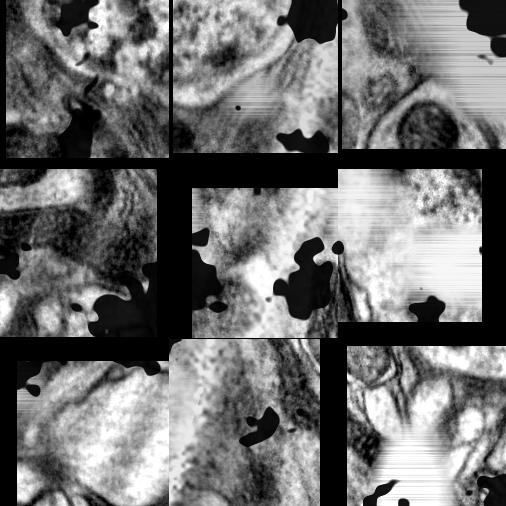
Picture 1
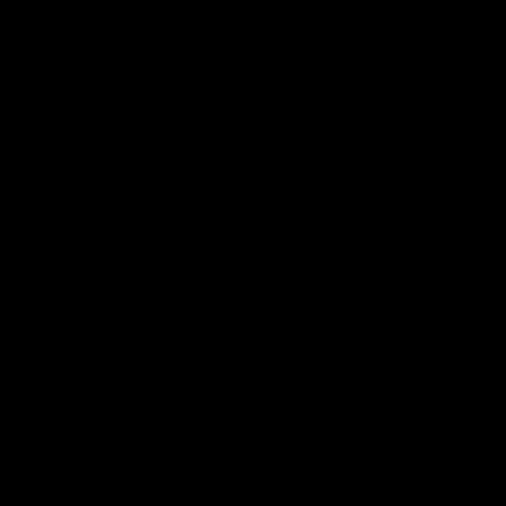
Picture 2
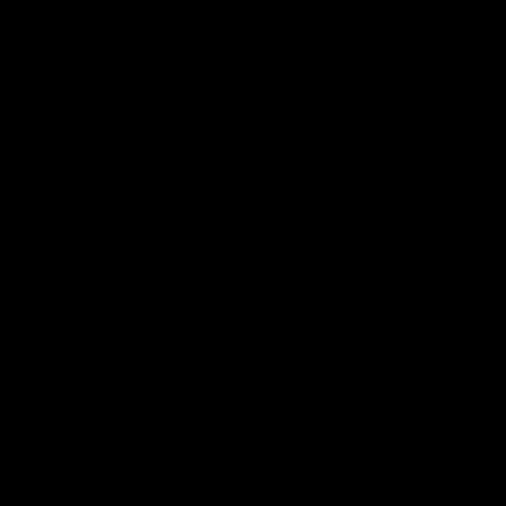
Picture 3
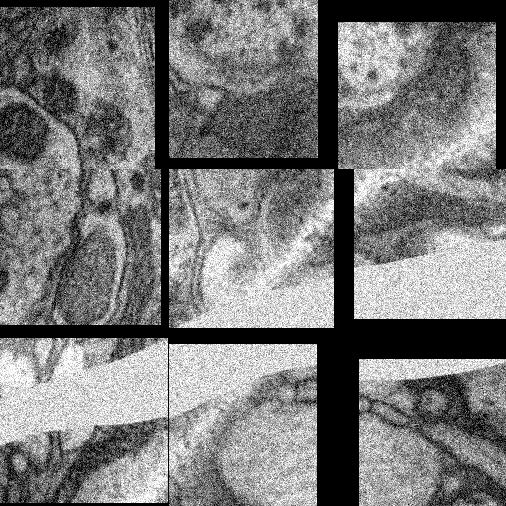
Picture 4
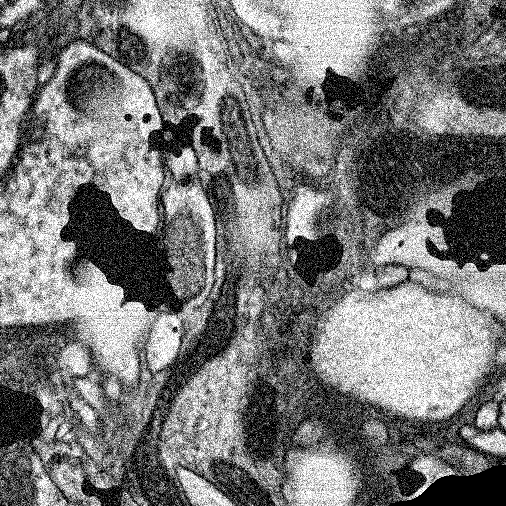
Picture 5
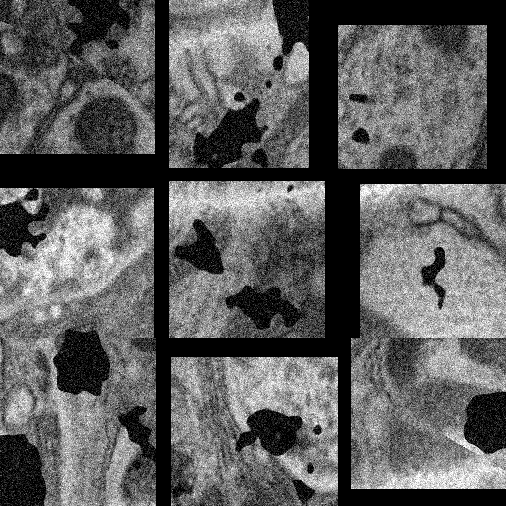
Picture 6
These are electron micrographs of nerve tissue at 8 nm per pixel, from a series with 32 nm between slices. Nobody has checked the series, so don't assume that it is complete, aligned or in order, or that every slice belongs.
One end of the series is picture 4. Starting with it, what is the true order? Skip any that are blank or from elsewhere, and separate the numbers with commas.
4, 5, 1, 6

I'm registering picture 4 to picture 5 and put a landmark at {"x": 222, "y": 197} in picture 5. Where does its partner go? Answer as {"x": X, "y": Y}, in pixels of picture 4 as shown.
{"x": 137, "y": 229}

